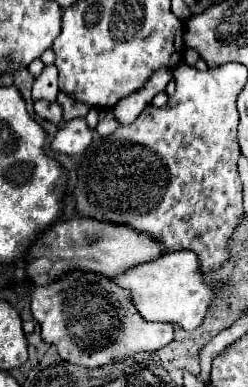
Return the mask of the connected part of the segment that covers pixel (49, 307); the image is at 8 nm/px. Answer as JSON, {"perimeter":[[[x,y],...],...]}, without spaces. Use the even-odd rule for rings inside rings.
{"perimeter":[[[72,269],[62,279],[48,285],[28,285],[32,315],[40,323],[42,339],[56,345],[62,359],[82,367],[104,367],[122,351],[150,353],[172,341],[172,323],[148,323],[136,311],[126,289],[112,279],[82,269]],[[98,345],[106,347],[104,351]]]}

